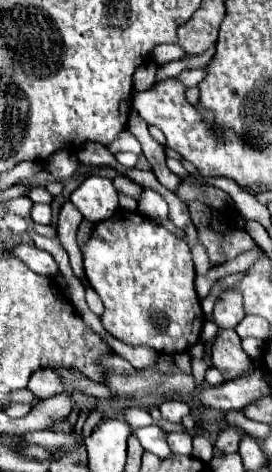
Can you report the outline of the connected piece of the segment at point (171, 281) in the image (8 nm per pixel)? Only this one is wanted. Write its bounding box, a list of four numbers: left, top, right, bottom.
[80,208,204,354]

